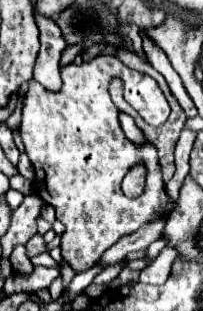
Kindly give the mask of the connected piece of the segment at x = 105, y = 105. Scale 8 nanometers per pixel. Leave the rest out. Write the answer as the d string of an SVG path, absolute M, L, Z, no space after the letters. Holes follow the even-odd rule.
M110 55L62 67L60 93L48 93L32 79L22 111L20 135L34 167L36 193L56 209L56 219L64 223L66 231L60 249L62 257L76 273L96 265L102 253L120 237L134 233L138 227L170 209L156 149L152 145L130 143L118 123L118 109L108 93L108 85L114 77L124 83L124 99L148 125L162 125L168 119L170 113L158 113L154 109L154 101L166 101L158 83L144 73L128 69L120 59ZM138 161L144 161L148 169L146 189L138 199L128 199L124 197L120 183Z

